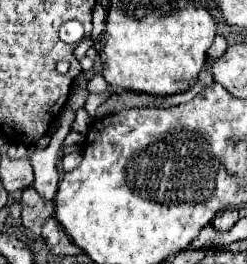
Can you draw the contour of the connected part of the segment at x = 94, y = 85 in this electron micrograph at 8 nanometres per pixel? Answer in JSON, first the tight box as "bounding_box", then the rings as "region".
{"bounding_box":[87,74,109,93],"region":[[[96,74],[89,83],[87,83],[87,89],[89,93],[109,93],[109,83],[101,77],[101,74]]]}

